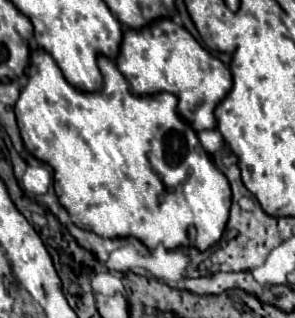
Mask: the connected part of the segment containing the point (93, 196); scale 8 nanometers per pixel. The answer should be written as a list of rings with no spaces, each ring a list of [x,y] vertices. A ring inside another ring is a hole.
[[[34,49],[32,55],[30,55],[30,67],[26,71],[28,75],[28,83],[26,87],[20,91],[20,99],[16,101],[16,119],[18,119],[18,127],[20,127],[20,133],[22,133],[22,139],[24,139],[24,145],[26,149],[38,157],[40,161],[48,163],[52,169],[54,169],[54,191],[60,199],[60,203],[66,207],[66,211],[70,213],[70,217],[74,219],[76,225],[84,227],[84,229],[90,229],[94,233],[98,233],[100,237],[138,237],[142,239],[148,247],[158,247],[158,245],[164,245],[166,249],[176,249],[176,247],[188,247],[188,245],[194,245],[198,247],[200,251],[208,249],[210,245],[214,245],[222,231],[224,231],[224,225],[228,221],[228,211],[230,211],[230,185],[228,185],[228,179],[226,175],[214,165],[214,161],[210,159],[210,153],[206,153],[202,147],[200,147],[200,141],[198,141],[198,135],[196,131],[192,129],[192,125],[184,119],[180,119],[180,115],[176,113],[176,105],[178,105],[178,99],[172,95],[172,93],[154,93],[154,95],[134,95],[130,91],[130,85],[128,81],[124,79],[124,75],[118,71],[116,63],[112,59],[108,59],[106,55],[98,55],[98,67],[104,75],[104,85],[102,89],[98,91],[82,91],[82,89],[76,89],[74,85],[70,85],[66,81],[66,77],[62,75],[60,67],[56,65],[56,61],[52,59],[52,55],[44,49]]]

